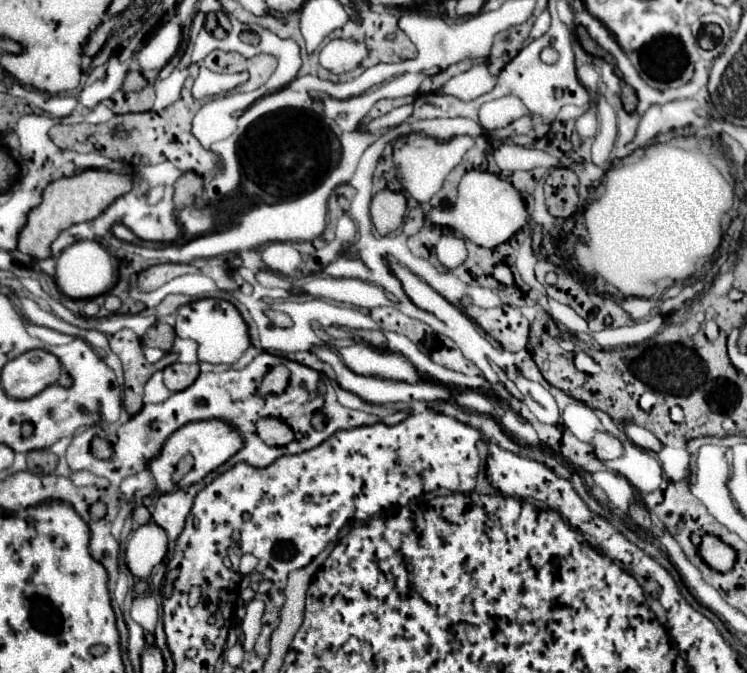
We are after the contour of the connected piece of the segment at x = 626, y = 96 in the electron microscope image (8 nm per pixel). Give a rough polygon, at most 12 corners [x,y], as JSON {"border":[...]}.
{"border":[[622,85],[622,103],[628,113],[636,111],[638,97]]}

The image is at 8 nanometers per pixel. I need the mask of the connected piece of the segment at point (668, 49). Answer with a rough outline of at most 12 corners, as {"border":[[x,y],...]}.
{"border":[[658,35],[636,53],[656,81],[678,79],[688,53],[674,35]]}

